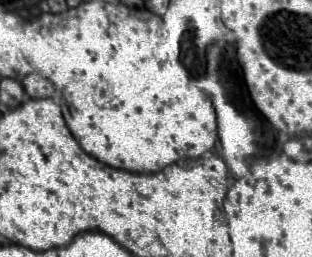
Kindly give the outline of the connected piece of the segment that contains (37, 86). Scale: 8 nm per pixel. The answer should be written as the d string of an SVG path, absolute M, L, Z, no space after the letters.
M38 73L26 75L26 77L22 79L22 87L24 87L26 95L32 97L32 99L54 97L54 93L56 93L56 91L54 91L54 85L52 85L48 79L44 79L42 75L38 75Z

